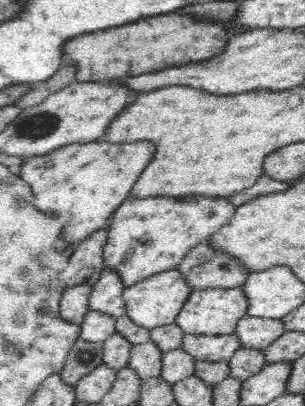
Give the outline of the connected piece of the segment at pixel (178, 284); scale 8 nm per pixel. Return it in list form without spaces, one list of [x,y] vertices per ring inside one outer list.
[[[176,268],[161,271],[127,287],[122,293],[126,302],[126,314],[132,321],[146,329],[174,324],[180,309],[188,301],[193,289],[188,286],[184,274]]]

